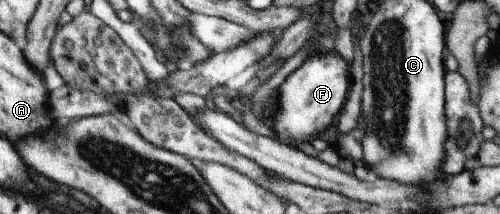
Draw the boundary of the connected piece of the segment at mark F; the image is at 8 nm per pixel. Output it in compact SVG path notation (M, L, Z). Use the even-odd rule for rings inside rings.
M334 49L305 59L302 65L277 87L281 97L272 128L275 132L274 137L294 147L301 143L310 143L319 133L335 125L345 102L349 100L350 69L347 61L344 62L343 57Z

